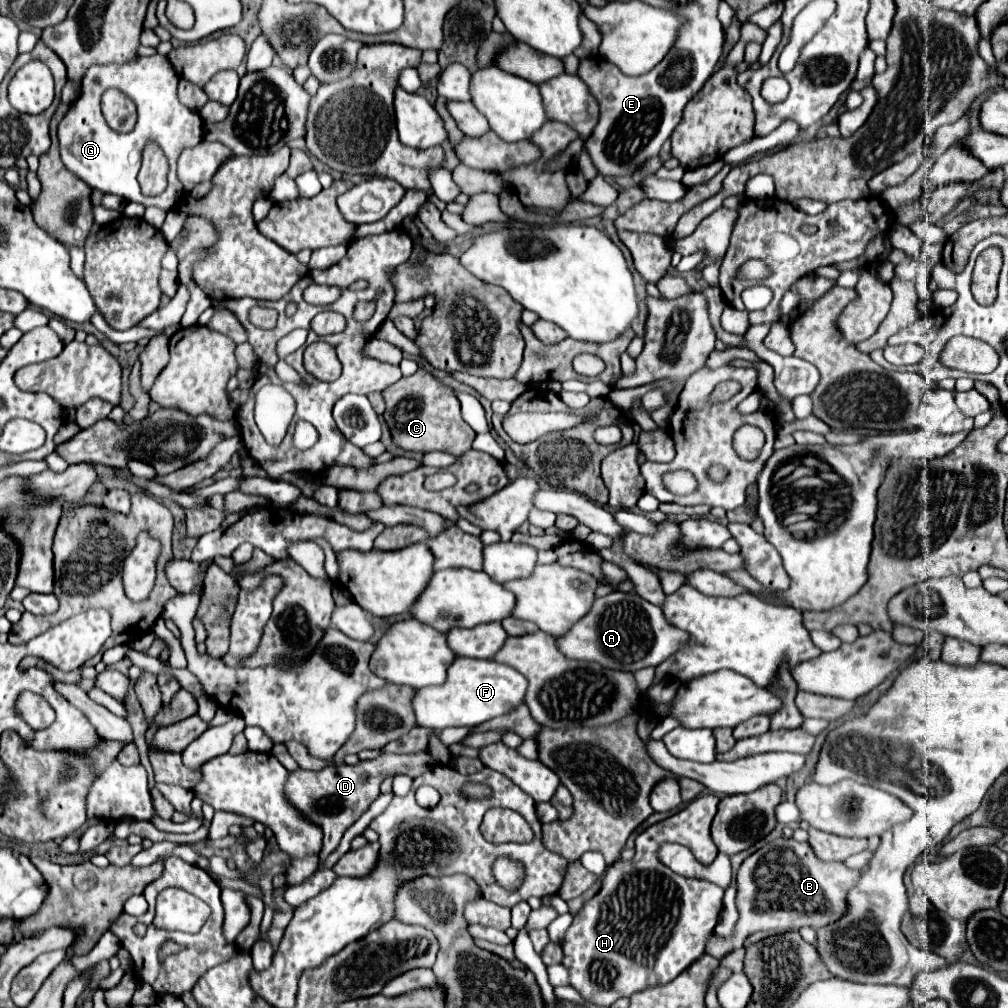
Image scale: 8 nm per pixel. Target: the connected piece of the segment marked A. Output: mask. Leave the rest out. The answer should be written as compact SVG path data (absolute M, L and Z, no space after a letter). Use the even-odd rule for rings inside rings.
M612 592L598 598L592 610L578 620L572 630L558 638L558 650L574 660L592 660L604 668L636 672L648 666L660 666L668 656L688 644L688 634L672 626L662 608L646 602L636 592Z

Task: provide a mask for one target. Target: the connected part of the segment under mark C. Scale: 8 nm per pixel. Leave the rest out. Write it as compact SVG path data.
M418 370L416 374L398 380L382 392L386 400L384 418L392 430L394 442L404 450L420 450L432 452L442 450L454 456L462 456L470 450L474 440L474 430L462 420L460 404L452 392L452 388L444 386L430 372Z

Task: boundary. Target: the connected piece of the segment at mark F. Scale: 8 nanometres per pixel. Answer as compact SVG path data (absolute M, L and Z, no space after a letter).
M456 658L448 668L448 680L442 686L420 688L414 698L418 726L444 730L452 726L478 726L496 716L504 716L524 704L528 680L510 666L496 660Z

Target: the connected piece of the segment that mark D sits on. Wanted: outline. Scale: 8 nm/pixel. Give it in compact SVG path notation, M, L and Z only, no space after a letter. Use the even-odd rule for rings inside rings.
M426 750L420 754L382 754L374 760L364 760L356 766L348 766L348 764L326 766L318 772L298 768L296 772L290 774L286 782L286 796L300 812L304 812L304 816L308 816L312 822L322 826L324 844L322 844L320 860L324 862L338 848L340 838L346 832L346 828L350 828L368 810L368 806L378 798L378 788L386 776L408 774L416 778L422 772L426 772L426 766L434 766L434 764L436 760Z

